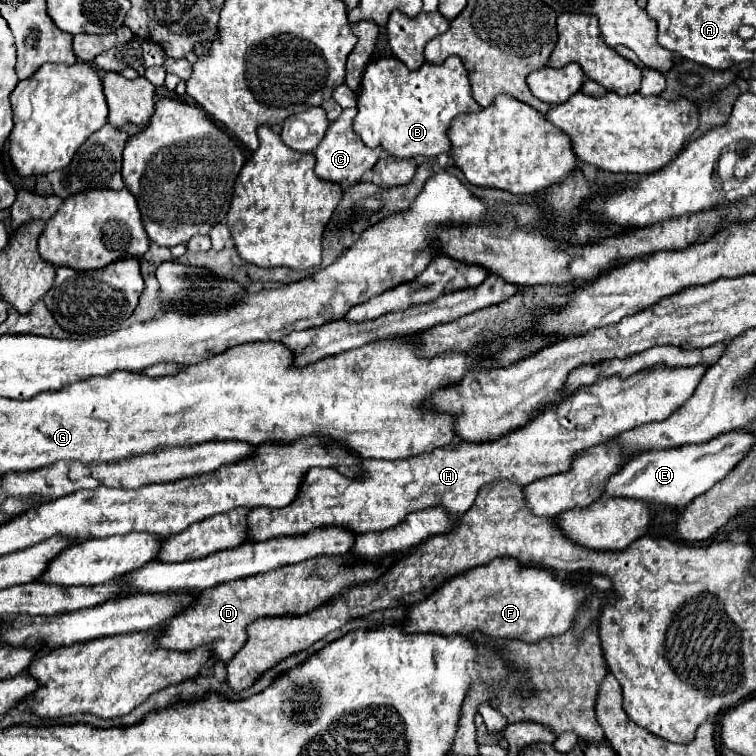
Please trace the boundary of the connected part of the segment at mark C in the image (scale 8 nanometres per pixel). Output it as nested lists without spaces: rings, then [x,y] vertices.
[[[344,109],[336,121],[330,123],[324,139],[316,147],[316,175],[324,181],[334,181],[334,183],[358,183],[362,181],[364,173],[370,171],[376,161],[380,159],[382,149],[370,149],[362,143],[362,139],[354,133],[352,129],[352,119],[356,115],[356,109]]]

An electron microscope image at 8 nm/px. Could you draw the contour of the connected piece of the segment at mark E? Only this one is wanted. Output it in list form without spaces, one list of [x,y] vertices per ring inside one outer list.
[[[738,429],[724,433],[708,443],[690,445],[690,447],[676,447],[666,451],[646,451],[640,455],[634,455],[620,467],[614,475],[610,475],[604,483],[604,495],[608,497],[622,497],[622,499],[634,499],[648,505],[660,505],[660,507],[684,507],[694,497],[706,493],[714,483],[718,483],[722,477],[728,475],[730,467],[734,467],[752,447],[754,439],[748,435],[748,431]]]

